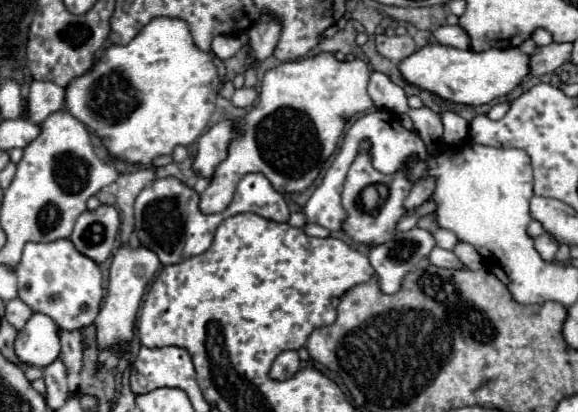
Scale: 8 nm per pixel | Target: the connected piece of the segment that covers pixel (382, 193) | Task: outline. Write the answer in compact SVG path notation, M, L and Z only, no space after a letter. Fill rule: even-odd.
M365 139L359 145L359 153L349 169L345 189L343 189L343 207L347 211L347 221L343 223L343 231L357 243L369 245L369 243L387 243L391 237L395 237L395 225L397 221L405 215L403 201L409 195L413 181L407 177L407 169L383 175L379 173L373 163L371 163L371 153L369 153L371 143Z

